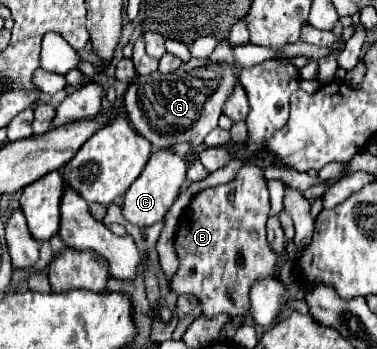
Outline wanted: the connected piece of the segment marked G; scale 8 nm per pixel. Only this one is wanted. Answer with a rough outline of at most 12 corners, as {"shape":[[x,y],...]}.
{"shape":[[221,41],[169,75],[135,77],[131,125],[199,147],[237,83]]}

